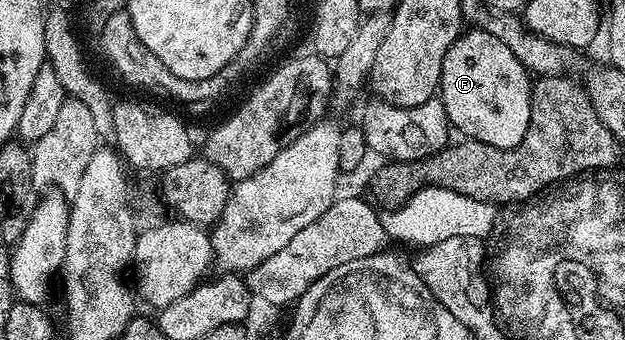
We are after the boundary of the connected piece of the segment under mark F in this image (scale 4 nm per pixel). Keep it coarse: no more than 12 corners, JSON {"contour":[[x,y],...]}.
{"contour":[[483,27],[446,50],[438,99],[461,137],[513,148],[528,69]]}

